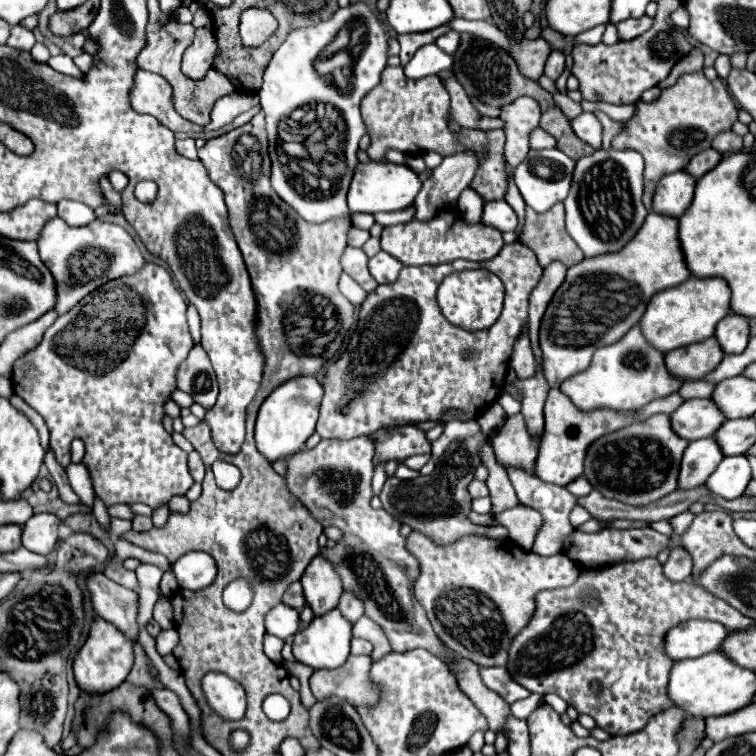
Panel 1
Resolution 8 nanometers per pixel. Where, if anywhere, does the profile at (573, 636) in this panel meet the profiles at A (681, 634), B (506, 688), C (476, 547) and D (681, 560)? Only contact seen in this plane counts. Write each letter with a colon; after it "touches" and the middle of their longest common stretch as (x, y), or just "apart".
A: touches (686, 621)
B: touches (517, 681)
C: touches (535, 610)
D: touches (669, 579)

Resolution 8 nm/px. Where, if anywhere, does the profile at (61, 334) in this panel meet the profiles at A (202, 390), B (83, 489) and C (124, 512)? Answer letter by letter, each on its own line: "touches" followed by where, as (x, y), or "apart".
A: touches (181, 363)
B: touches (89, 477)
C: touches (117, 504)

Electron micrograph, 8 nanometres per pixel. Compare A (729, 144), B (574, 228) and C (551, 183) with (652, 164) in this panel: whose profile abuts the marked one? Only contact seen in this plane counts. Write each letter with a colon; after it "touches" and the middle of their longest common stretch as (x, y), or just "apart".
A: touches (717, 135)
B: touches (642, 173)
C: apart

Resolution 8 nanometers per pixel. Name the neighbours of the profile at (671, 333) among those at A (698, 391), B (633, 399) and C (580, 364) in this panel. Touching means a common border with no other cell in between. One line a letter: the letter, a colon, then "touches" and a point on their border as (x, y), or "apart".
A: apart
B: touches (649, 343)
C: touches (660, 291)

